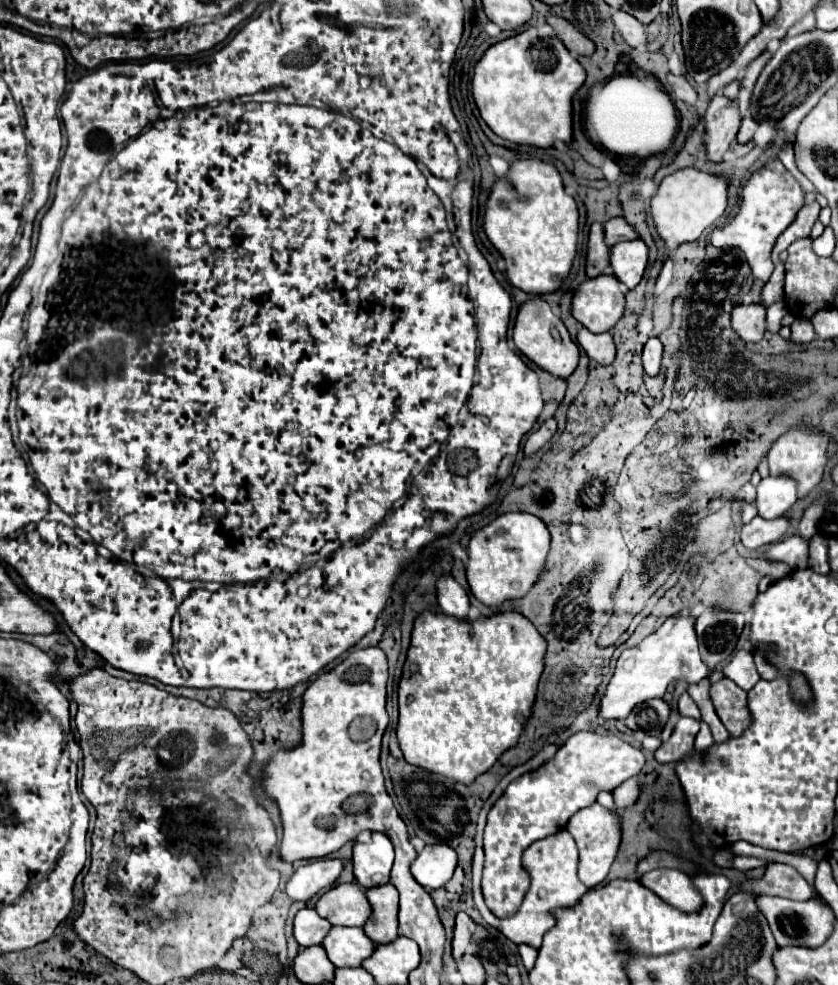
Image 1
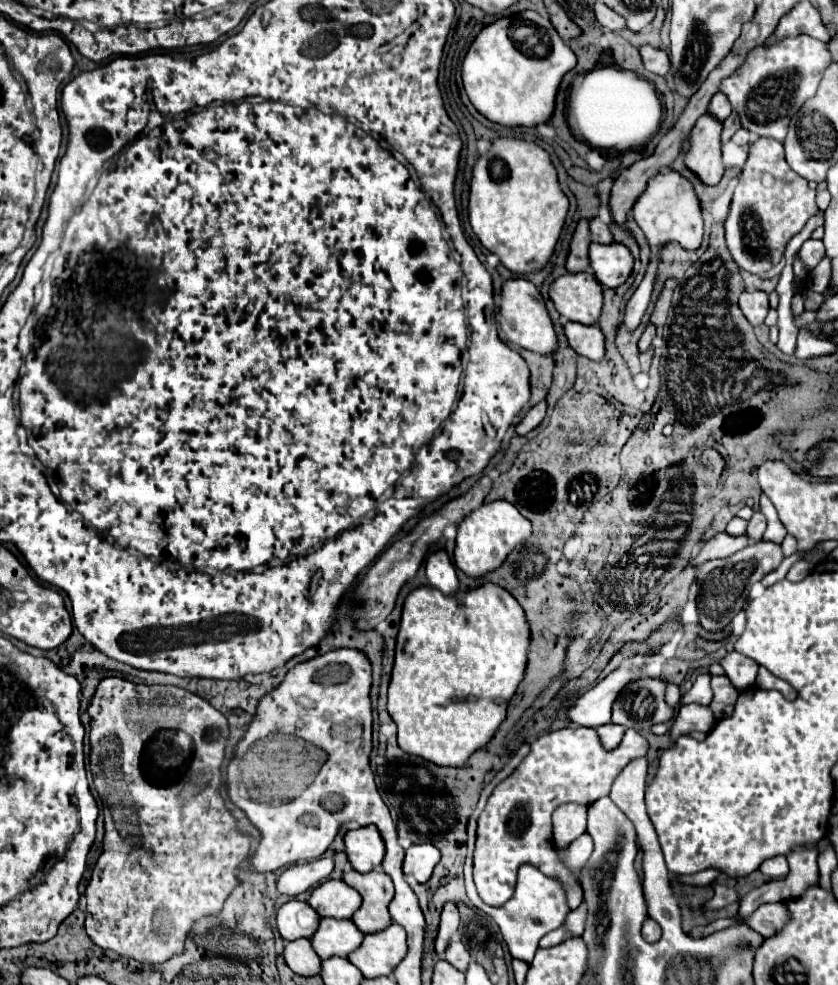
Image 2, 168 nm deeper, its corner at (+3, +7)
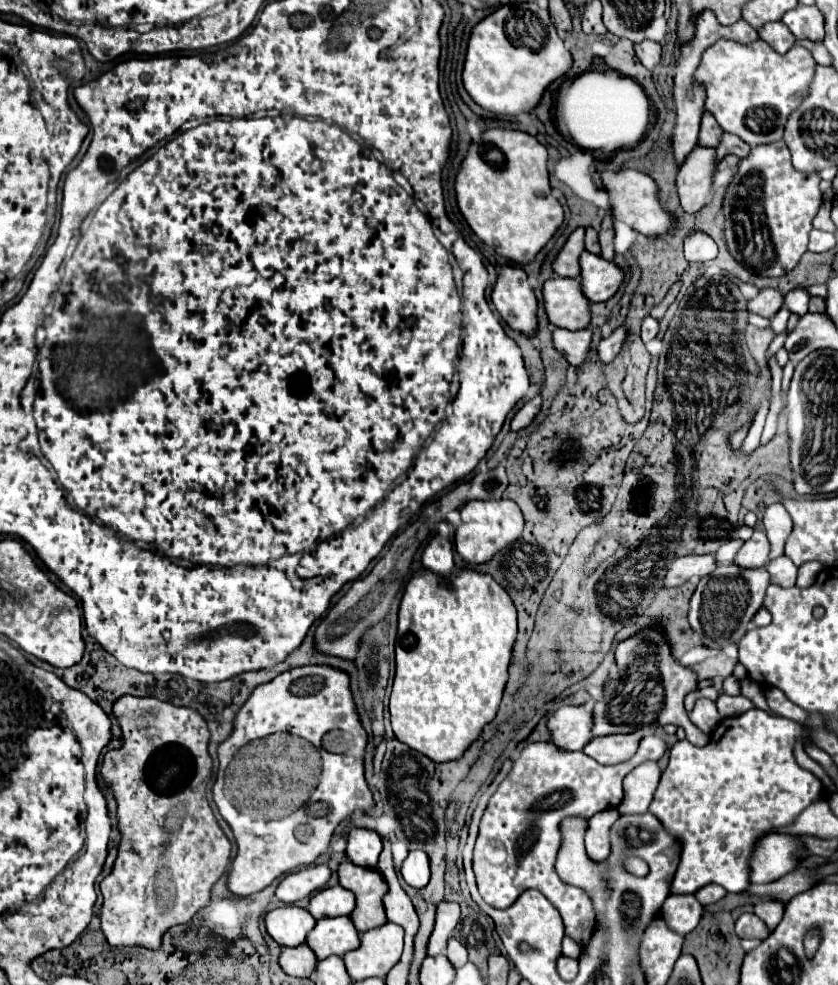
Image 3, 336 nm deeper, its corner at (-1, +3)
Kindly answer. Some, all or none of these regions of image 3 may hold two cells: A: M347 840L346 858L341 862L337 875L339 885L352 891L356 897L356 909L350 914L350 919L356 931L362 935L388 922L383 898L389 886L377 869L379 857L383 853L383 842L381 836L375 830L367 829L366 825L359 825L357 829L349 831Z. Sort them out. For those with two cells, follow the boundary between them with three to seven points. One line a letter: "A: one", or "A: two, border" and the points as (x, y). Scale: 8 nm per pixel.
A: two, border (345, 858), (357, 865), (376, 869)

